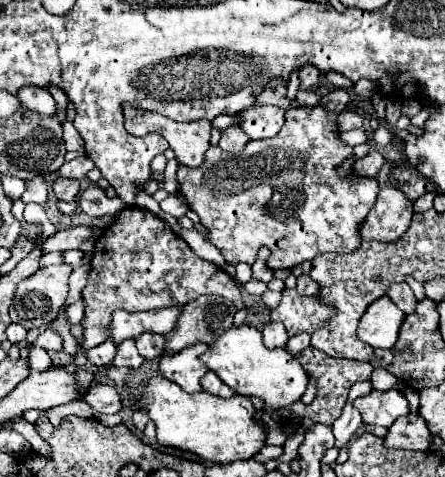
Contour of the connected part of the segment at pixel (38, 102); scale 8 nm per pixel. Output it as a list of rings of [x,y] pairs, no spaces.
[[[23,87],[17,97],[21,99],[21,103],[39,113],[39,115],[55,115],[55,99],[51,97],[51,93],[47,89],[41,87]]]

